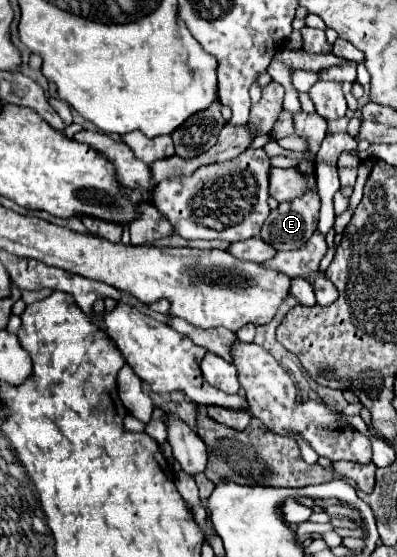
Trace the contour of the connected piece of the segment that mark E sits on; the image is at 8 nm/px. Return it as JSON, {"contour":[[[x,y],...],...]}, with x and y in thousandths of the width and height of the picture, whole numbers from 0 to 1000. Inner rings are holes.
{"contour":[[[796,341],[736,363],[710,363],[670,391],[655,424],[695,449],[746,449],[771,438],[801,409],[801,377],[806,359]]]}

